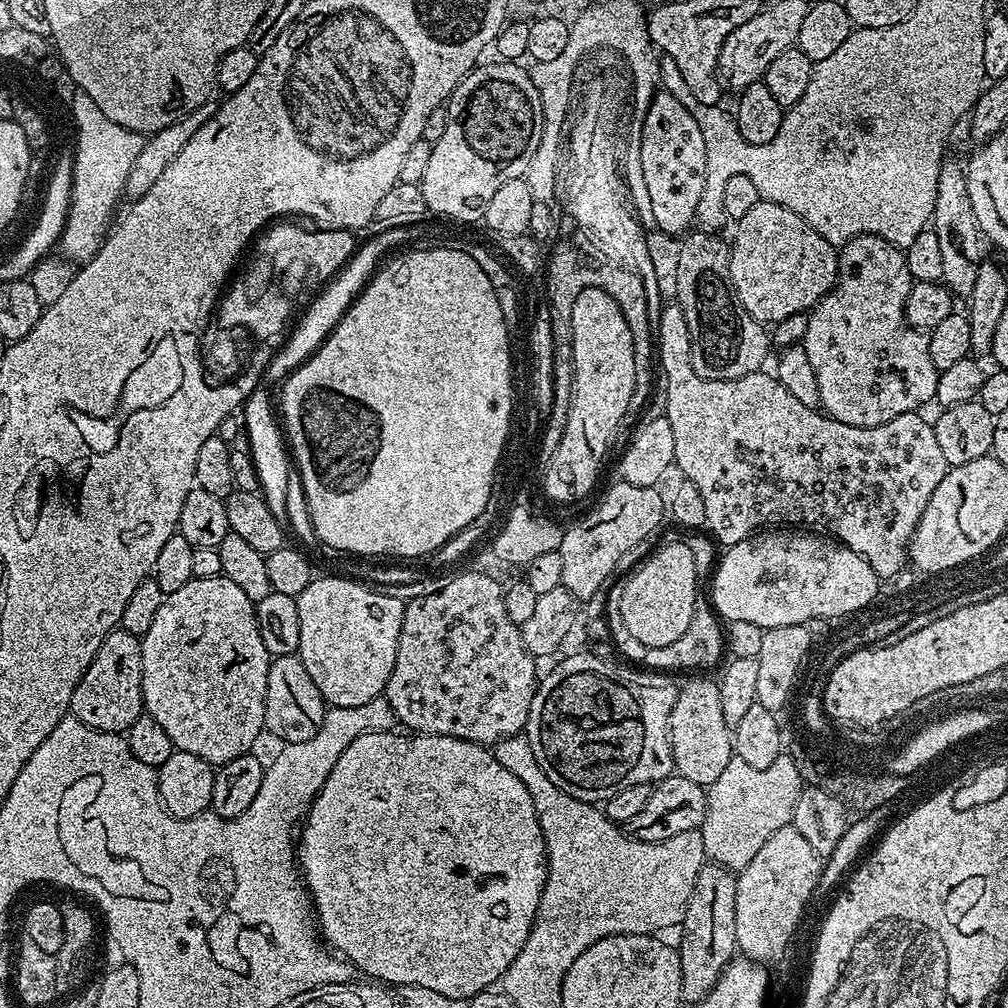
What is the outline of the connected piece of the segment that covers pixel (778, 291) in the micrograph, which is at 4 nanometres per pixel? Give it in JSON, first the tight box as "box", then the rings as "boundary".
{"box":[726,199,837,322],"boundary":[[[759,199],[735,224],[732,245],[729,243],[726,248],[726,279],[737,305],[753,320],[779,322],[792,314],[803,313],[832,287],[837,253],[794,210]]]}

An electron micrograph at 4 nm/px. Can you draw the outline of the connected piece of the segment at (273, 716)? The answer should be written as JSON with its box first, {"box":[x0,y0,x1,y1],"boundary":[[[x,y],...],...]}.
{"box":[263,654,325,744],"boundary":[[[293,654],[271,657],[265,674],[263,727],[267,731],[269,728],[284,744],[302,742],[310,738],[325,711],[324,699],[314,682],[310,682],[310,676],[306,674],[299,656]]]}

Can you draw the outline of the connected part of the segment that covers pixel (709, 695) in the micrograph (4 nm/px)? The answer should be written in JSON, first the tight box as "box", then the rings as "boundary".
{"box":[668,675,734,786],"boundary":[[[689,675],[689,680],[676,688],[676,697],[668,714],[668,745],[672,749],[675,771],[701,786],[711,784],[734,756],[732,733],[722,714],[720,685],[715,679],[707,680],[704,676],[707,675]]]}

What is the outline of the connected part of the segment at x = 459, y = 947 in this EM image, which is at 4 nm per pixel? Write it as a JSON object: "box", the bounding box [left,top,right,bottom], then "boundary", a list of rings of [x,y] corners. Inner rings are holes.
{"box":[298,730,542,1002],"boundary":[[[396,730],[366,731],[342,750],[342,754],[328,771],[324,785],[306,808],[300,842],[298,838],[298,868],[310,897],[311,907],[312,904],[316,907],[316,916],[320,919],[318,932],[323,943],[339,953],[353,969],[360,971],[361,968],[368,975],[365,977],[385,985],[417,984],[426,990],[438,990],[438,994],[446,994],[452,1000],[460,1002],[475,996],[477,992],[485,991],[491,985],[488,983],[495,976],[497,979],[501,975],[502,969],[530,926],[535,911],[534,893],[538,888],[536,859],[539,856],[541,859],[542,856],[542,837],[528,791],[518,778],[514,778],[514,774],[510,774],[510,770],[506,770],[506,766],[502,766],[502,762],[498,762],[495,751],[483,744],[453,736],[403,735],[399,736]]]}

